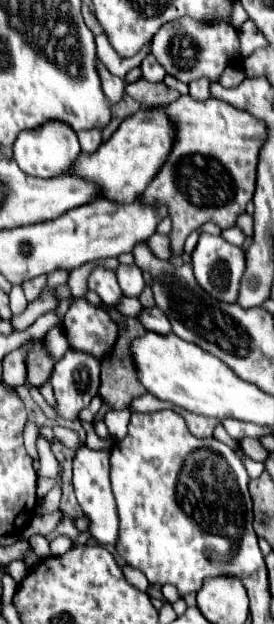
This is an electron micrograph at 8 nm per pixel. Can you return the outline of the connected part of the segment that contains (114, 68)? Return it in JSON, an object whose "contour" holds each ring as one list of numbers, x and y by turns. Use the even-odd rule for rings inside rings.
{"contour":[[96,37,96,51,100,51,98,57,108,67,108,71,112,75,118,75,120,79,124,79,126,73,132,67,140,66,146,55,151,52,151,42,146,44,136,57,122,58,110,47,110,43,106,43,106,37]]}

